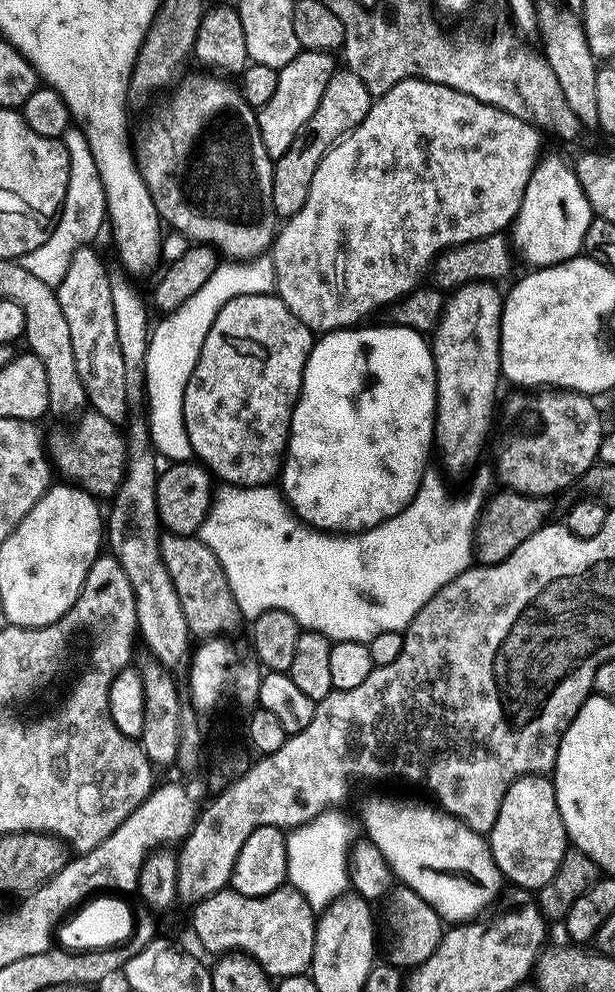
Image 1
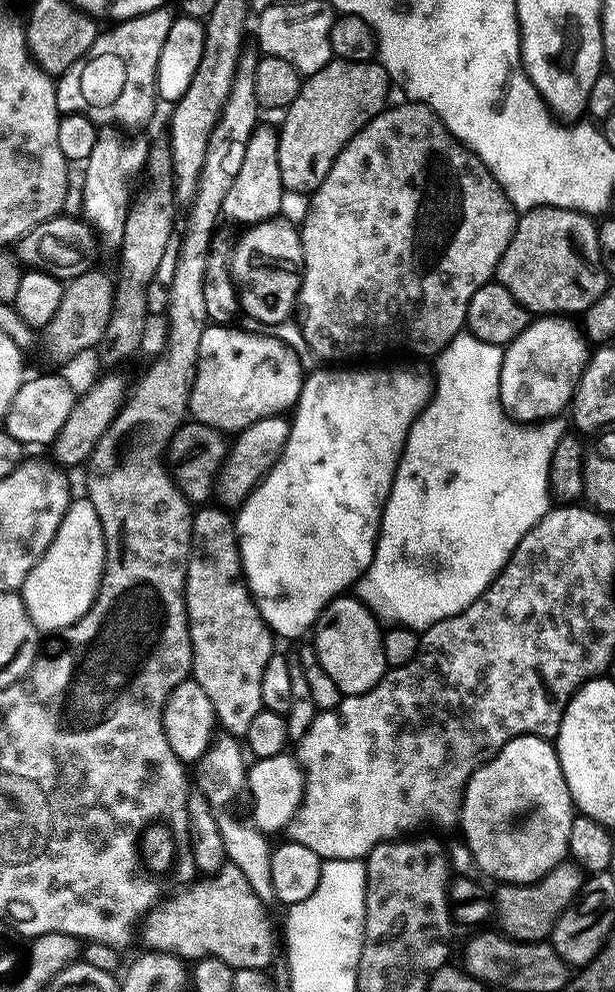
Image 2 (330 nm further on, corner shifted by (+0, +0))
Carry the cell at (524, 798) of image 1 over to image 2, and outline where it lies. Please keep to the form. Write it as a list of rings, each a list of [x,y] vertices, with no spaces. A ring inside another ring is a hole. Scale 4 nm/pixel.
[[[519,736],[510,742],[506,742],[506,746],[502,746],[493,760],[488,760],[479,770],[477,770],[470,779],[464,790],[464,805],[460,807],[460,823],[459,827],[464,828],[464,840],[468,843],[468,848],[472,851],[472,856],[476,859],[476,864],[488,876],[493,876],[496,882],[506,884],[534,884],[540,880],[550,870],[554,870],[554,866],[565,863],[568,856],[568,839],[570,838],[570,826],[574,815],[574,805],[572,795],[566,786],[566,778],[562,774],[562,766],[560,759],[556,753],[555,747],[549,741],[543,740],[540,736]]]

